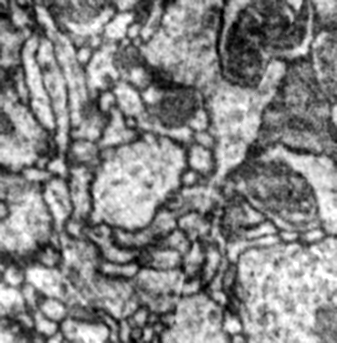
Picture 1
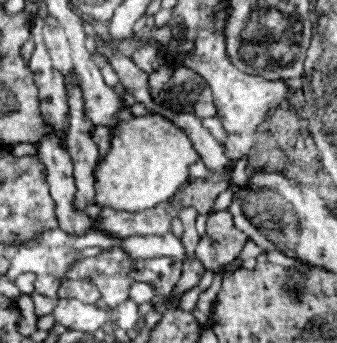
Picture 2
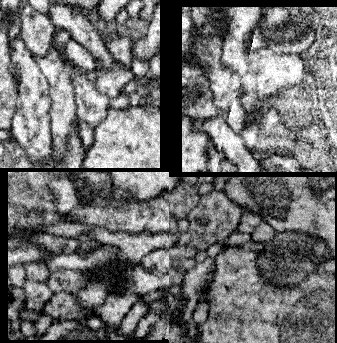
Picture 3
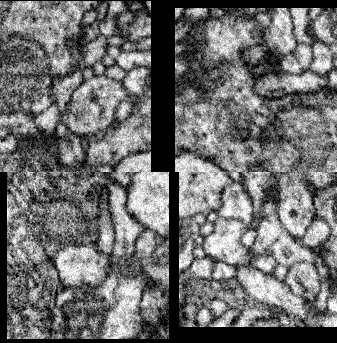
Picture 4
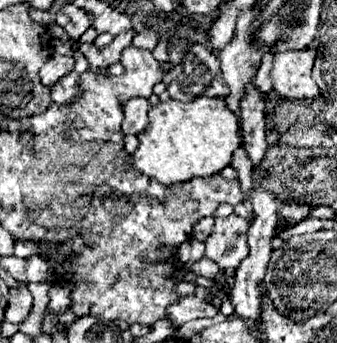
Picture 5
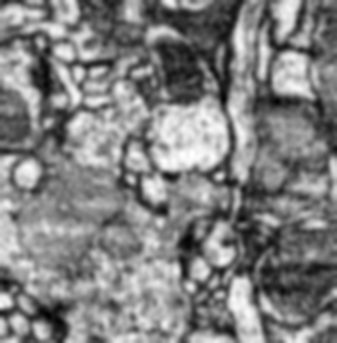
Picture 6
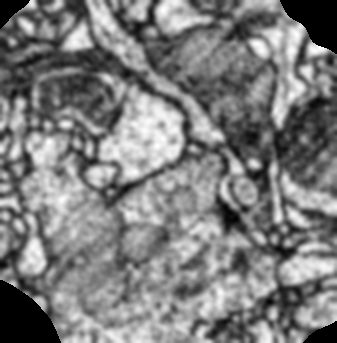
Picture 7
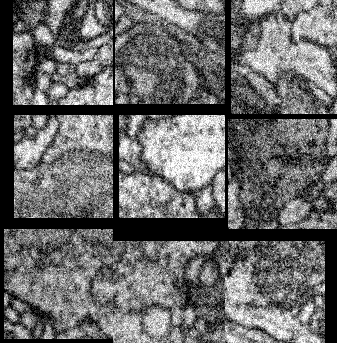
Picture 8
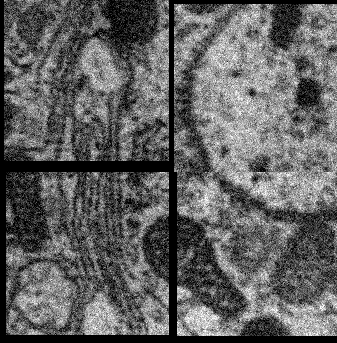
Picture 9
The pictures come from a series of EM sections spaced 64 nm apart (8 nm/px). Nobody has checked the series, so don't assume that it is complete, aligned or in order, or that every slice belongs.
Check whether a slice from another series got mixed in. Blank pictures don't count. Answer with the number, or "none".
9

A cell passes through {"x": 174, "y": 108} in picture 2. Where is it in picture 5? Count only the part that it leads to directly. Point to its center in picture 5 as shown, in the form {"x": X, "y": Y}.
{"x": 196, "y": 72}

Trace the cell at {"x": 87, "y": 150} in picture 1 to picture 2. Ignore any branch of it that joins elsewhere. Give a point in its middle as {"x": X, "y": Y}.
{"x": 101, "y": 136}

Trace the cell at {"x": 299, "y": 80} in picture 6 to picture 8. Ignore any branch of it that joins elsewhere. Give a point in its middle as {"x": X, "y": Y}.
{"x": 310, "y": 61}

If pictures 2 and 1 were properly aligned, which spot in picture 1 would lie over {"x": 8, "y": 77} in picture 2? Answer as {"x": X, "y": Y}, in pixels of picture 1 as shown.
{"x": 0, "y": 101}

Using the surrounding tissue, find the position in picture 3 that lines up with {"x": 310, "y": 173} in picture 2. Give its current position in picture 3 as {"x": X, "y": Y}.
{"x": 321, "y": 152}

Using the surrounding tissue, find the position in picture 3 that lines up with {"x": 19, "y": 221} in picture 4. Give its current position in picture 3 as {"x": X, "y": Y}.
{"x": 336, "y": 119}

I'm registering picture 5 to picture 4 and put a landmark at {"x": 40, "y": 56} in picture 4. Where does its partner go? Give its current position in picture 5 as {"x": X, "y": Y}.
{"x": 280, "y": 292}

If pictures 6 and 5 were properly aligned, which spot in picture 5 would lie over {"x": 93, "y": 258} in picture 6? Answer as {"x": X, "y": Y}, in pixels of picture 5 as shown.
{"x": 93, "y": 222}

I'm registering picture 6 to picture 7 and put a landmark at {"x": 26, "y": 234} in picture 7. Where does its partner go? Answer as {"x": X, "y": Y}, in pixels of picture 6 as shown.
{"x": 44, "y": 150}

